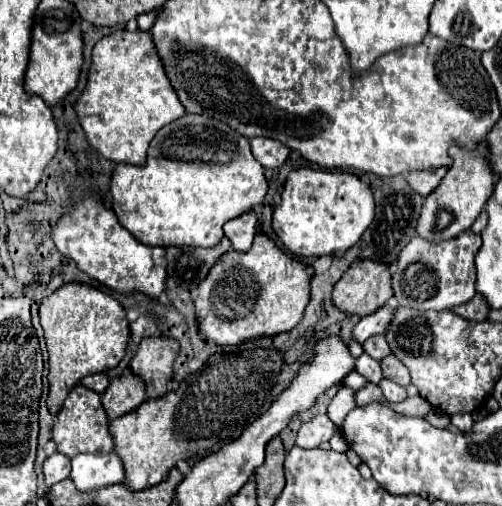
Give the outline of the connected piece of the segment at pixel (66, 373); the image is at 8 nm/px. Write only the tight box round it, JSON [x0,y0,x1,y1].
[39,283,129,415]

